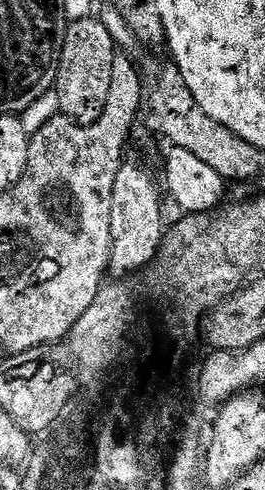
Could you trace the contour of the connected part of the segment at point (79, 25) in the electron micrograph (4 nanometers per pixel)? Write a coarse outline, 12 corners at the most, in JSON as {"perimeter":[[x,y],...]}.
{"perimeter":[[102,19],[64,27],[53,87],[80,126],[103,115],[117,47]]}

